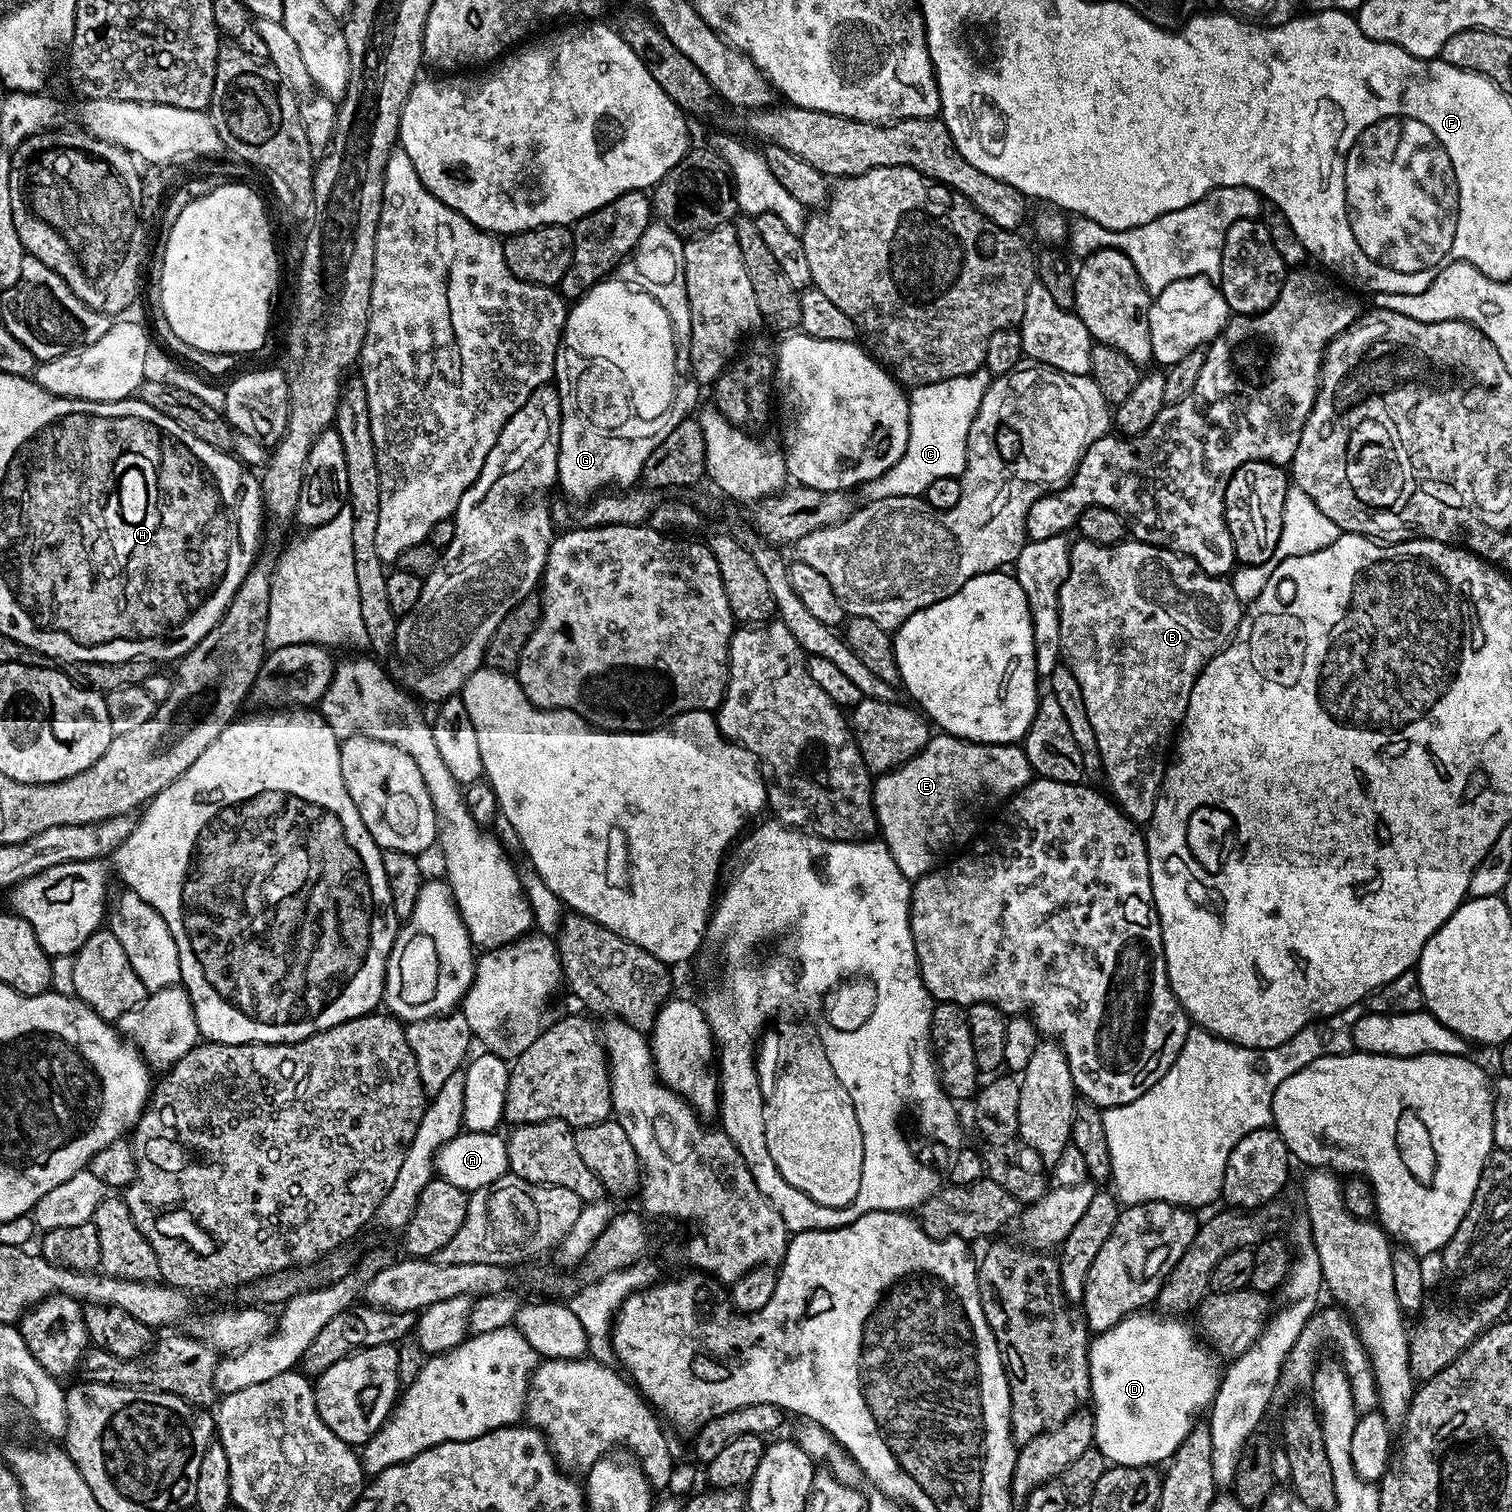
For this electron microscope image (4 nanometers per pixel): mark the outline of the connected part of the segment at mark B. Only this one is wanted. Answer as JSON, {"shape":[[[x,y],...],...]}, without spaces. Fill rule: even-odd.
{"shape":[[[1080,538],[1071,545],[1069,554],[1069,573],[1060,588],[1060,624],[1061,624],[1061,650],[1062,660],[1073,672],[1082,688],[1082,696],[1086,702],[1086,712],[1089,714],[1090,725],[1093,727],[1097,739],[1098,754],[1101,760],[1102,776],[1108,779],[1107,791],[1111,799],[1115,801],[1121,812],[1129,820],[1137,825],[1147,825],[1154,814],[1156,795],[1160,792],[1160,783],[1164,781],[1164,769],[1170,756],[1170,749],[1174,744],[1174,737],[1178,729],[1184,723],[1186,706],[1190,702],[1190,690],[1194,690],[1194,682],[1199,678],[1202,669],[1208,665],[1208,661],[1235,637],[1236,628],[1242,619],[1242,605],[1240,599],[1234,594],[1231,583],[1227,579],[1206,574],[1204,588],[1208,588],[1208,594],[1204,592],[1190,592],[1184,590],[1178,582],[1172,584],[1172,572],[1168,568],[1168,558],[1160,558],[1154,552],[1160,547],[1156,544],[1145,544],[1143,540],[1126,538],[1121,544],[1115,544],[1109,548],[1098,546],[1094,542]]]}

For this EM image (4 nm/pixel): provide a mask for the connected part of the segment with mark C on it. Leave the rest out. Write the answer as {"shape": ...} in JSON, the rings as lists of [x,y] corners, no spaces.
{"shape":[[[987,369],[966,376],[915,385],[908,394],[908,438],[902,458],[876,479],[861,485],[863,501],[881,501],[892,497],[921,497],[932,481],[944,477],[961,477],[967,468],[970,426],[978,406],[991,384]]]}

